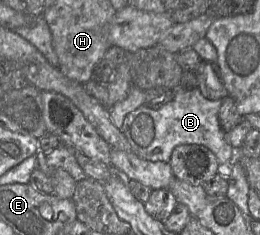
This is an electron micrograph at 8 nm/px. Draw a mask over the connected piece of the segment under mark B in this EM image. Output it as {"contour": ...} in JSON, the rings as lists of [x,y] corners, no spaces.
{"contour":[[[198,88],[191,91],[176,89],[173,100],[157,110],[142,105],[130,112],[120,131],[130,144],[131,151],[140,159],[169,163],[175,147],[198,144],[212,151],[219,166],[228,168],[237,158],[237,150],[228,143],[226,133],[219,124],[220,107],[221,100],[206,99]]]}

